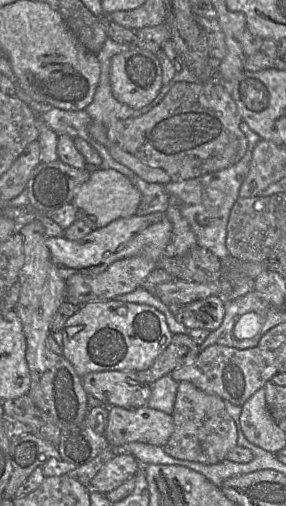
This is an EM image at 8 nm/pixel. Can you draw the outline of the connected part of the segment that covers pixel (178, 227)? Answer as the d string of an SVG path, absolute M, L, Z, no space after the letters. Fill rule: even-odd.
M169 205L165 212L172 224L171 241L164 254L168 256L184 256L197 245L196 237L188 221L181 215L176 205Z

